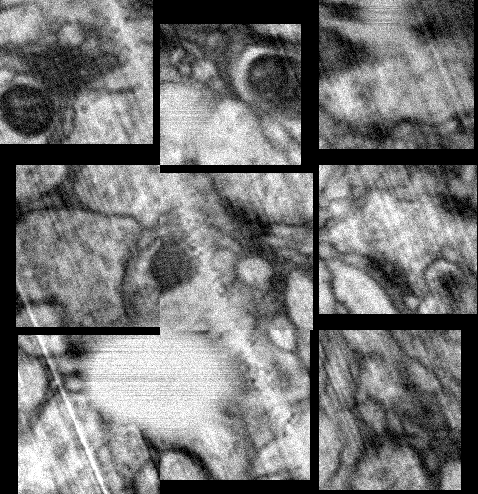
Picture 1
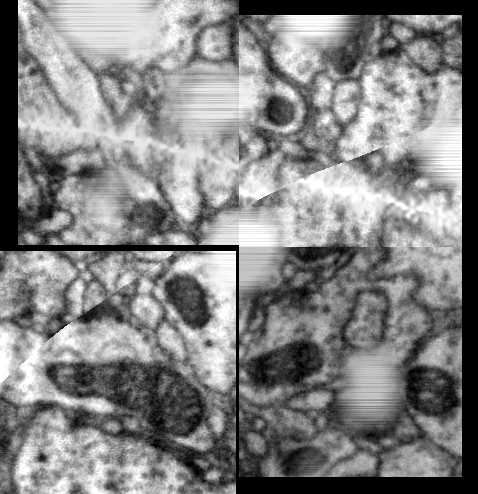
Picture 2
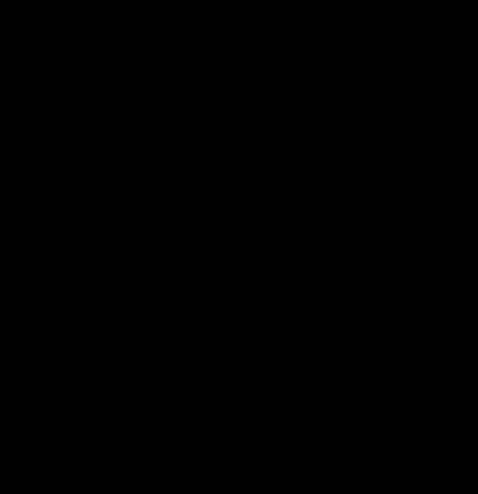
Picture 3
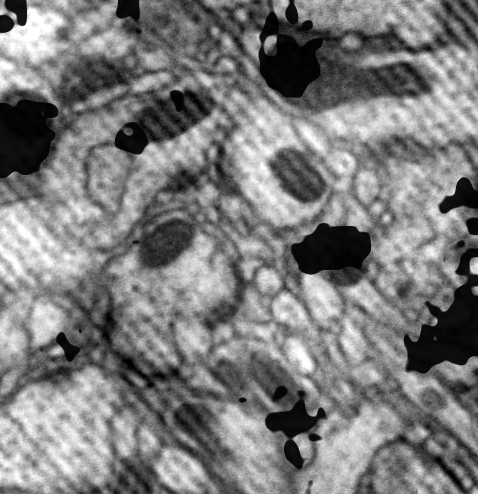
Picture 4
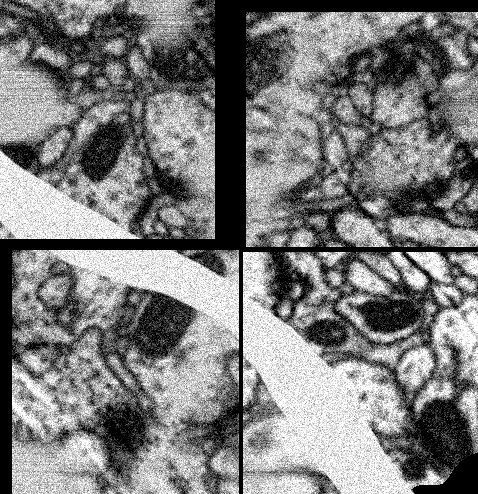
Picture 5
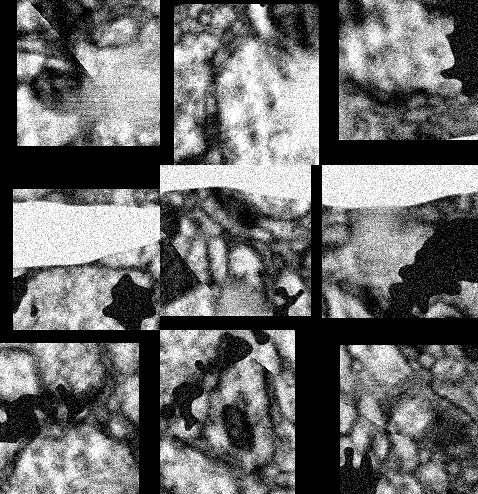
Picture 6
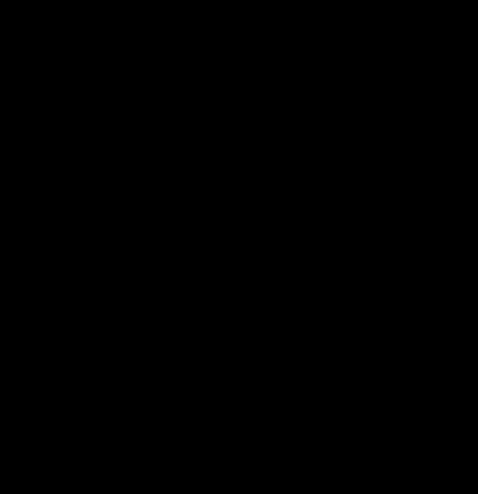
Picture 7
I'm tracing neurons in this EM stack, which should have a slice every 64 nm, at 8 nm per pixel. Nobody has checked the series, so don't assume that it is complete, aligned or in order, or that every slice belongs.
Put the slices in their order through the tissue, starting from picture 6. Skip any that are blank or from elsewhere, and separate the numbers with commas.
6, 1, 5, 2, 4

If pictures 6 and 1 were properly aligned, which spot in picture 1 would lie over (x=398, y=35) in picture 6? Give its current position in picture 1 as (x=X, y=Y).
(x=386, y=66)

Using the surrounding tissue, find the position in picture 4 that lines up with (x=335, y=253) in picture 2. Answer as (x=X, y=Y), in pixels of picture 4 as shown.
(x=147, y=232)

